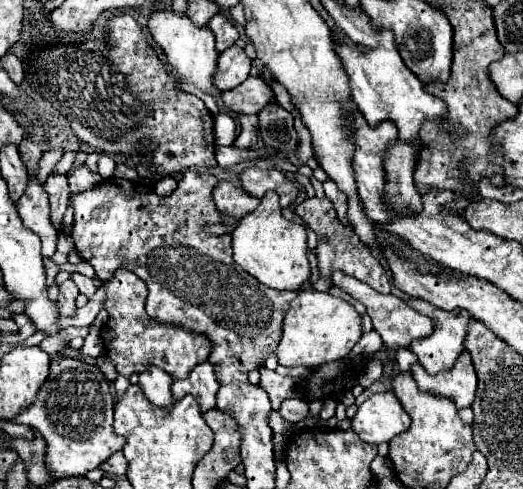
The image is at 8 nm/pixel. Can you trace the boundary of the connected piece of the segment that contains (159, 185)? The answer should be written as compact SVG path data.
M164 176L162 180L158 180L156 182L156 186L154 186L154 192L158 194L158 196L168 196L174 188L176 188L176 178L174 176Z

